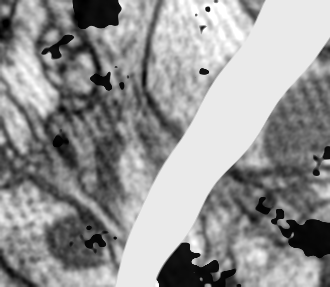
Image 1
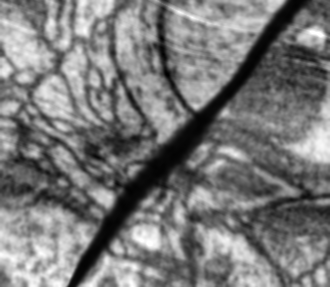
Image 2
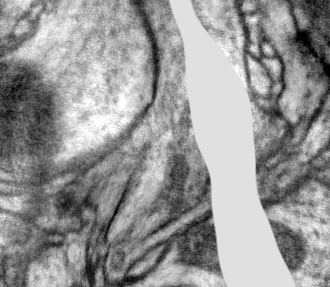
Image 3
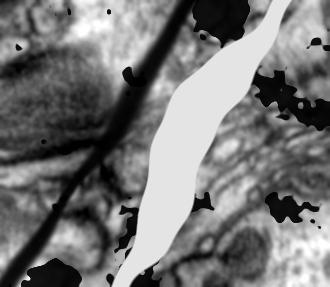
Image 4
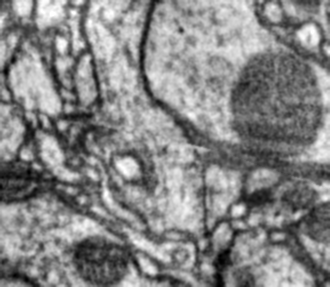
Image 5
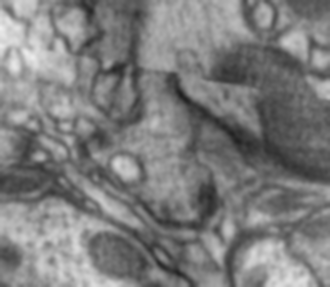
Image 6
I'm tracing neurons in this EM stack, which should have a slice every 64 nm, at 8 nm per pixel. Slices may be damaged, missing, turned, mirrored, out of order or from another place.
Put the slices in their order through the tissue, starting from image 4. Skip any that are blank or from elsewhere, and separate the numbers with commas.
4, 6, 2, 5, 3, 1

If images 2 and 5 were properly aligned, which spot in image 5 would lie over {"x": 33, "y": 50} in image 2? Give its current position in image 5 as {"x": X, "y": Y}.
{"x": 1, "y": 22}

